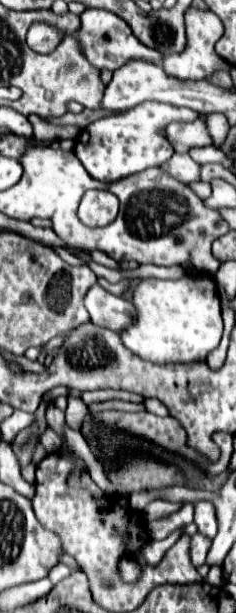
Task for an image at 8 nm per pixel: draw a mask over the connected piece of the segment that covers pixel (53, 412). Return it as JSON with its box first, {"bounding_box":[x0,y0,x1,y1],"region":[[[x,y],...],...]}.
{"bounding_box":[47,399,65,435],"region":[[[53,399],[47,403],[47,423],[49,423],[49,427],[51,427],[57,435],[63,435],[65,415],[63,415],[63,411],[59,411],[59,409],[53,405]]]}

